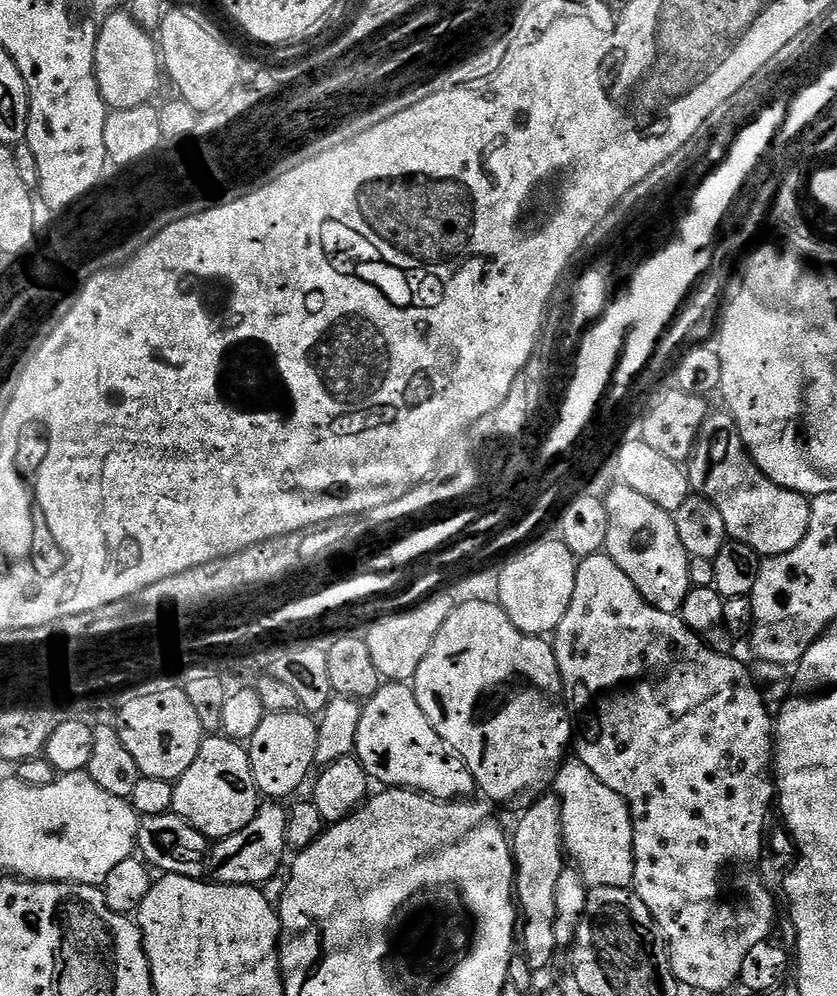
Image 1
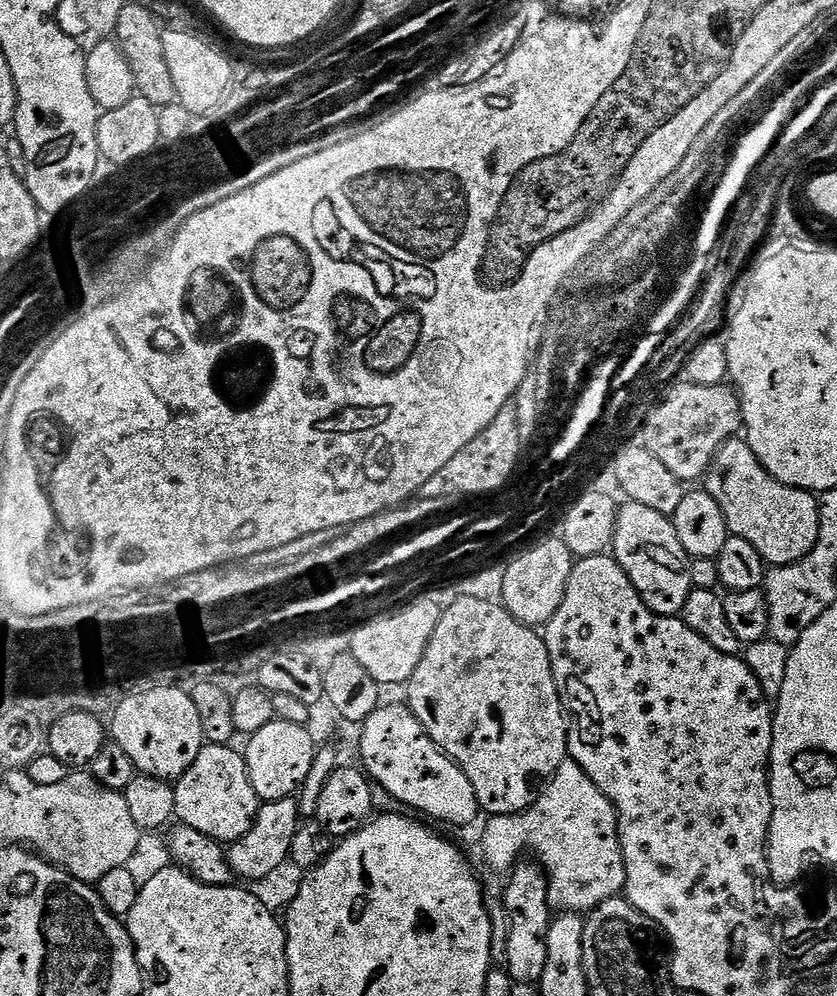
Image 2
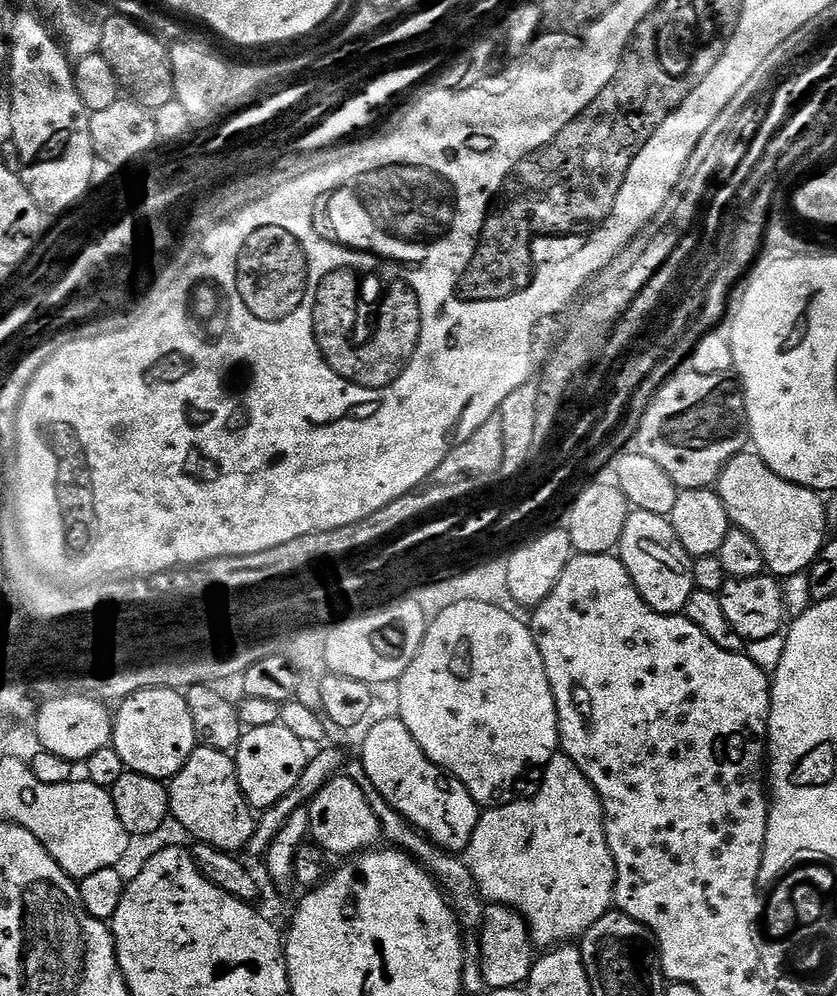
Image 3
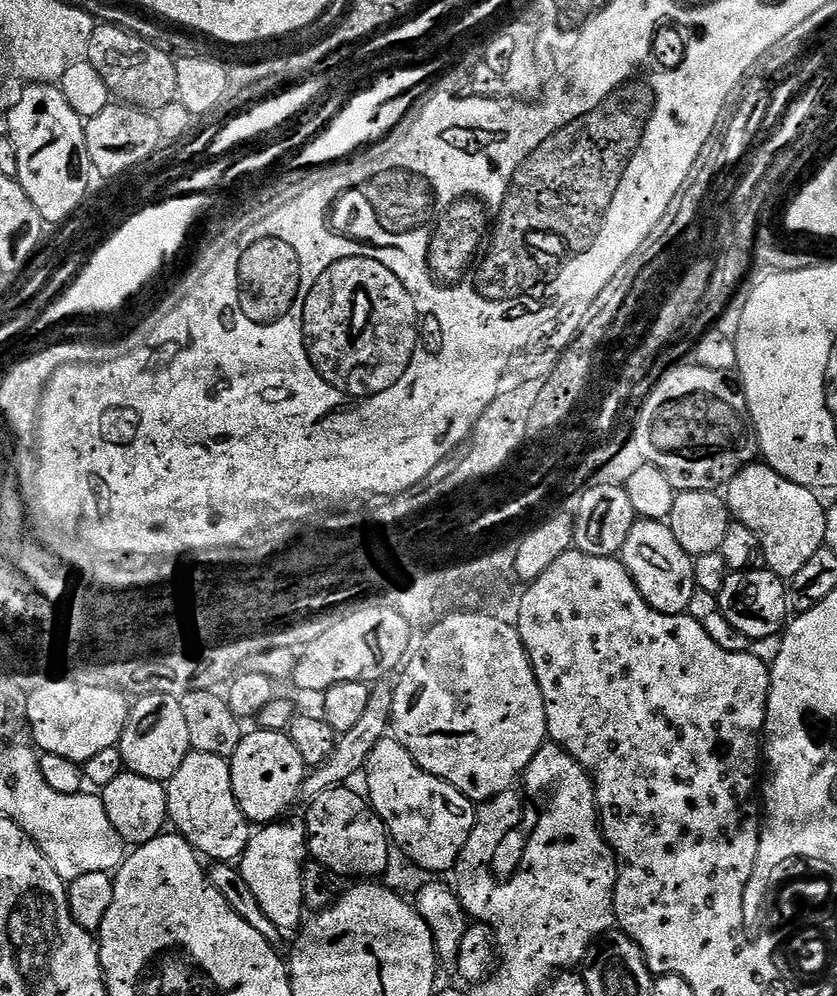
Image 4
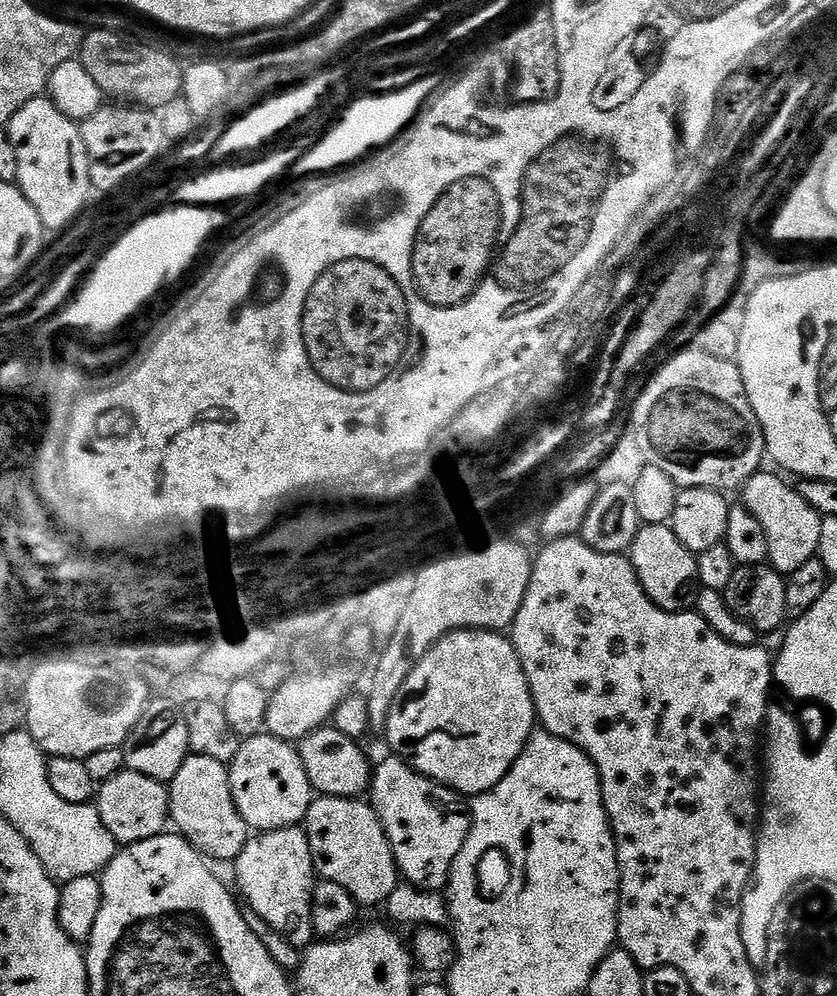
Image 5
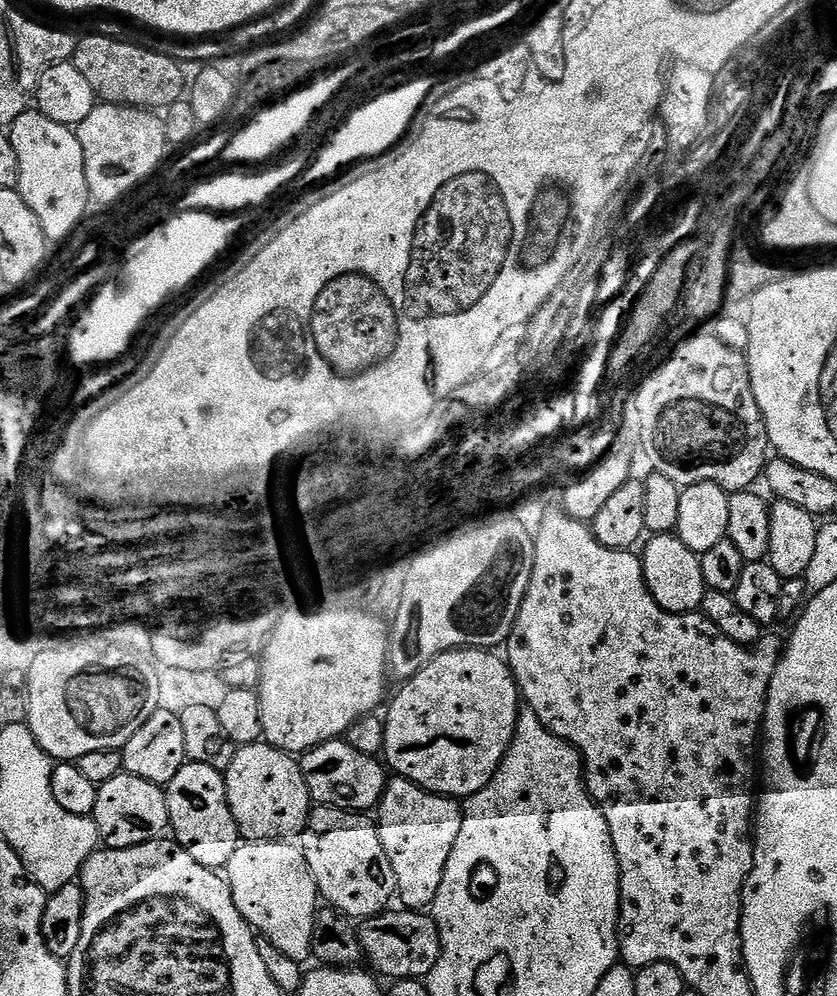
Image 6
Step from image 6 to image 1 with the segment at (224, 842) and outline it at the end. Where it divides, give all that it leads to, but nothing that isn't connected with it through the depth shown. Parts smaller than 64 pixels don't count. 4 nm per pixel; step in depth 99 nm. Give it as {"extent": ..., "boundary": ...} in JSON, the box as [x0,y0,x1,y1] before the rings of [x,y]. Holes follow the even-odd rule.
{"extent":[172,734,261,842],"boundary":[[[212,734],[201,742],[198,758],[190,762],[190,770],[175,781],[172,811],[209,841],[215,842],[230,838],[230,834],[238,834],[242,826],[255,818],[261,803],[247,747],[223,734]]]}

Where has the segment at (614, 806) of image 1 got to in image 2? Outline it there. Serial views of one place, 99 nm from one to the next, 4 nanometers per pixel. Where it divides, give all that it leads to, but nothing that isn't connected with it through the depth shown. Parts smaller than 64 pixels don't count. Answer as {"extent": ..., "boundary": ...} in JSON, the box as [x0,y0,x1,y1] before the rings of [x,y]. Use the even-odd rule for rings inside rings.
{"extent":[484,758,626,914],"boundary":[[[571,758],[564,760],[562,766],[547,781],[544,793],[537,795],[525,812],[516,816],[493,816],[484,828],[484,856],[492,868],[511,869],[521,859],[524,851],[533,852],[535,859],[548,877],[548,903],[560,912],[587,914],[602,902],[619,897],[626,882],[626,866],[622,856],[618,816],[616,808],[594,786],[594,782]]]}

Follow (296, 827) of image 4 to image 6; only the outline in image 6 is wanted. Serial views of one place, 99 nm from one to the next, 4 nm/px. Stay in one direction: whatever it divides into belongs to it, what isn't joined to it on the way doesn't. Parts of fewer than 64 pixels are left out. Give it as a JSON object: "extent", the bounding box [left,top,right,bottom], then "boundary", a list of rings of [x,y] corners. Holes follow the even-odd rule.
{"extent":[226,838,318,962],"boundary":[[[284,838],[249,839],[242,842],[230,857],[226,879],[232,891],[234,906],[249,928],[263,939],[274,942],[282,954],[304,962],[312,956],[318,893],[314,874],[310,874],[310,866],[306,866],[306,858],[299,843],[288,842]]]}

